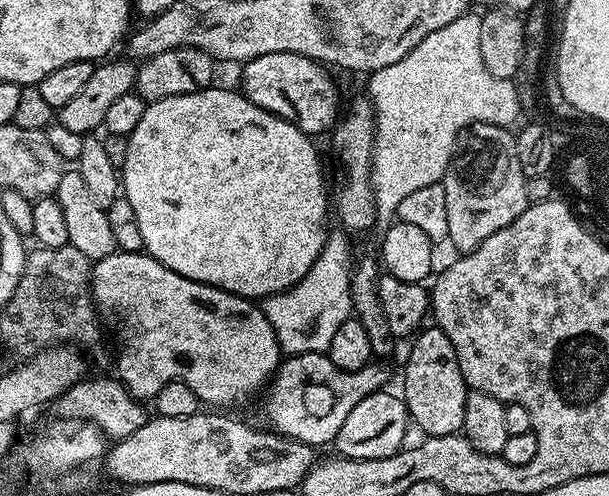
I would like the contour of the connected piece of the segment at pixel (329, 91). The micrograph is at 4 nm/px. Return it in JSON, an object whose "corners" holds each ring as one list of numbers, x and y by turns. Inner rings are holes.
{"corners":[[269,52,269,56,257,56,242,63,241,70,242,94,257,104,257,108,268,110,278,118,291,122,303,134,326,135,341,117,339,90,331,79,332,71,324,63,293,52]]}

